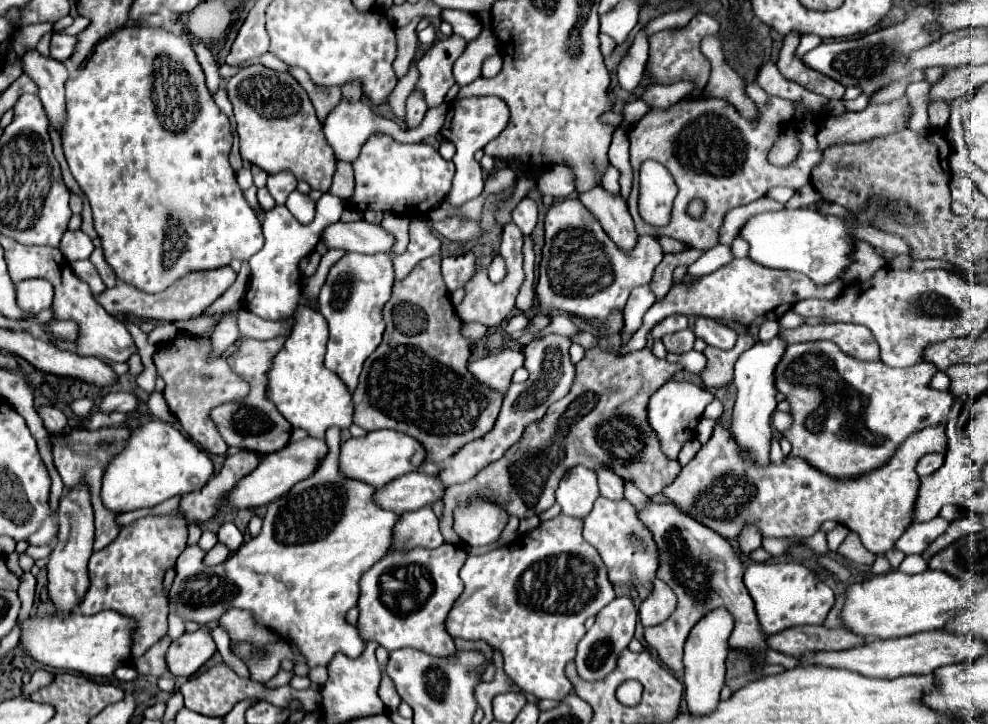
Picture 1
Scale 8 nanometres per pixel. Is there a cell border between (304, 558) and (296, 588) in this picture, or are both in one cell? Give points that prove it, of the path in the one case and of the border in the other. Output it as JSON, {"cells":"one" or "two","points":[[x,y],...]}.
{"cells":"one","points":[[305,573]]}

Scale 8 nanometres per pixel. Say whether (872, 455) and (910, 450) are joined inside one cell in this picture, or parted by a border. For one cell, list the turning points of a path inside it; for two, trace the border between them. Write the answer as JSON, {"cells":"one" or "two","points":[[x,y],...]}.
{"cells":"two","points":[[856,478],[874,473],[874,470],[883,469],[897,454],[898,448],[912,434],[927,428]]}

